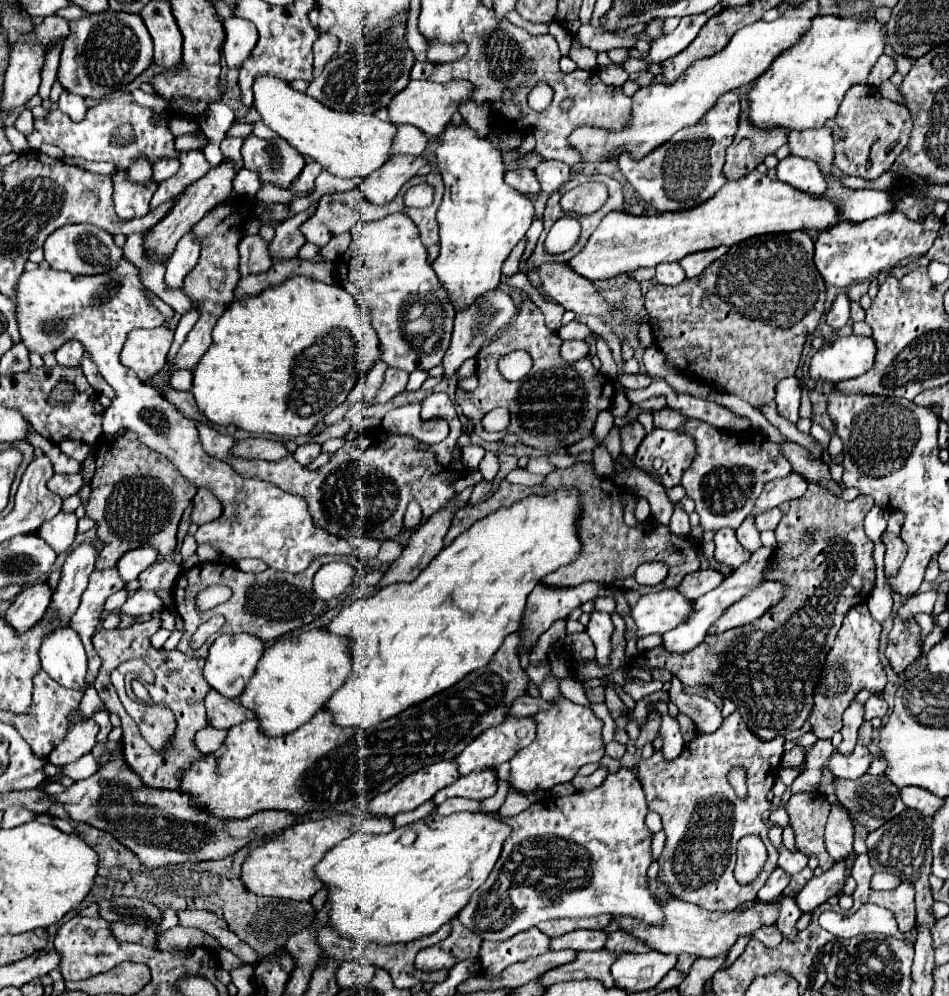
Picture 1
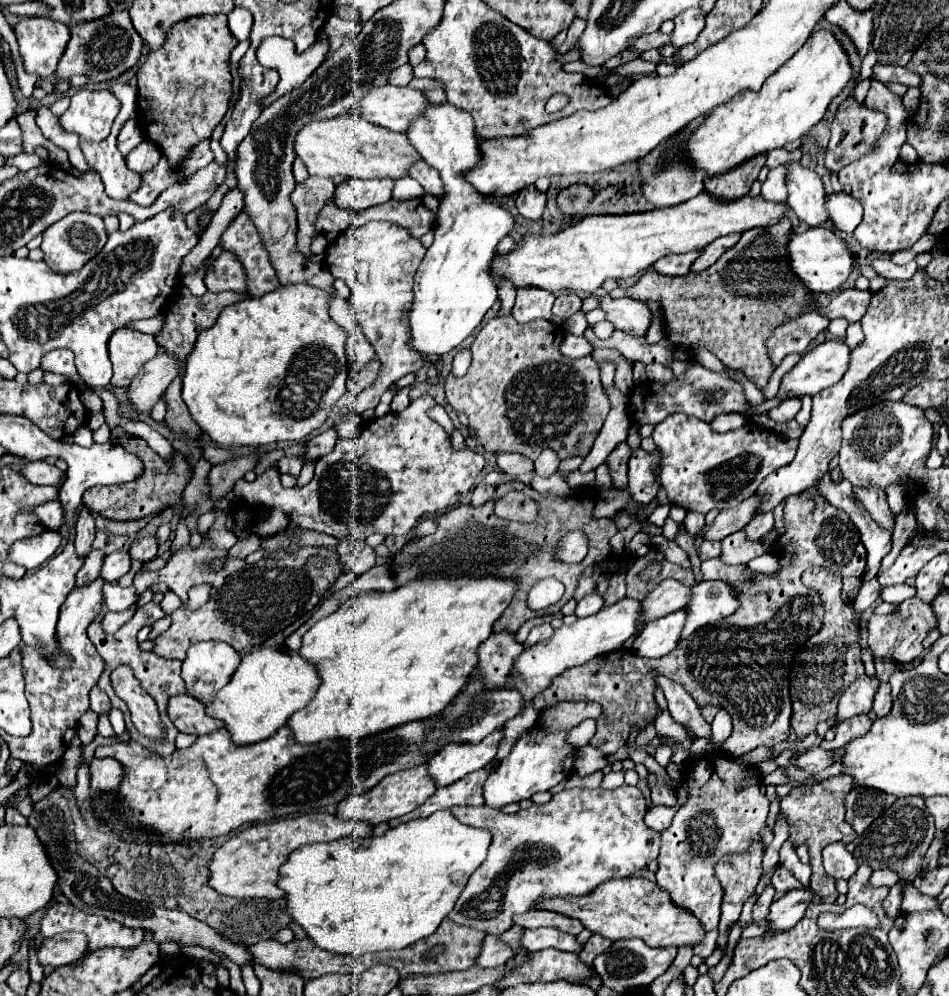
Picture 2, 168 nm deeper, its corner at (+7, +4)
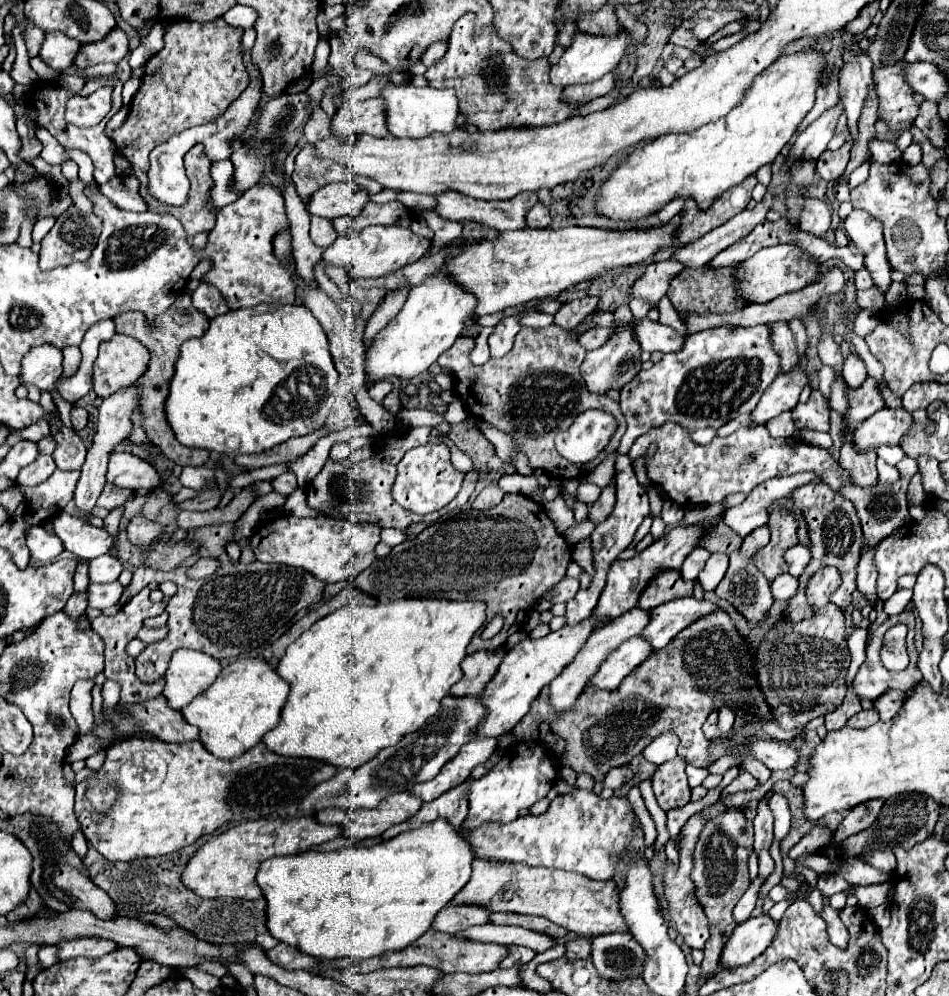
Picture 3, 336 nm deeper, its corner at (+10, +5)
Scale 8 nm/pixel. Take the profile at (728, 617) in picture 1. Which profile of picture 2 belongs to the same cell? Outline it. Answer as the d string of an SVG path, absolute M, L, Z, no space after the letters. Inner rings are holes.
M702 581L692 587L692 599L686 605L688 623L684 625L682 639L692 635L696 629L716 623L740 607L738 591L726 581Z

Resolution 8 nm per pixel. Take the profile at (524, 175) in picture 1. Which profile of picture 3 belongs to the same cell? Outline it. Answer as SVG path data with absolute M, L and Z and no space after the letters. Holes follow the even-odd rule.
M537 202L537 206L533 206L533 210L529 210L527 214L527 226L533 228L533 230L545 230L551 226L551 216L549 216L549 210Z

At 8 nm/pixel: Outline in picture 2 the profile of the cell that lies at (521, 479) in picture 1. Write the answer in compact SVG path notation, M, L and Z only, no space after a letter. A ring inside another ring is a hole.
M532 471L532 483L530 485L538 491L550 491L556 495L568 495L570 493L570 487L566 485L566 481L556 473L552 477L540 477L536 471Z

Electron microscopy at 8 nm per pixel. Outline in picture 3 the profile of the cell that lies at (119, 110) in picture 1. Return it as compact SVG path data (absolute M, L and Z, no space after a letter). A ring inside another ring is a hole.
M111 86L99 88L89 96L73 96L67 102L65 120L75 126L95 126L111 108Z

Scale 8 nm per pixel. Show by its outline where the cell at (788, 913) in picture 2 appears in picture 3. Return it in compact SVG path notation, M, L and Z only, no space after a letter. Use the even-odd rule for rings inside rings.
M767 914L749 918L747 922L739 924L723 948L719 964L727 970L747 966L769 946L769 942L773 942L775 928L777 924Z

